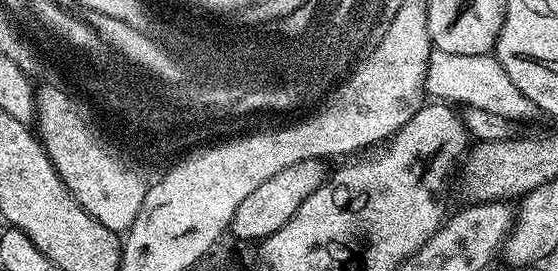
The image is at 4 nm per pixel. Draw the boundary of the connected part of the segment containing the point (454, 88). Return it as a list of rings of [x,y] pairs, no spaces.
[[[432,52],[427,63],[425,89],[432,98],[447,103],[460,101],[463,107],[479,108],[496,112],[510,119],[525,117],[533,111],[531,100],[505,75],[501,63],[494,55],[453,55],[452,53]]]

